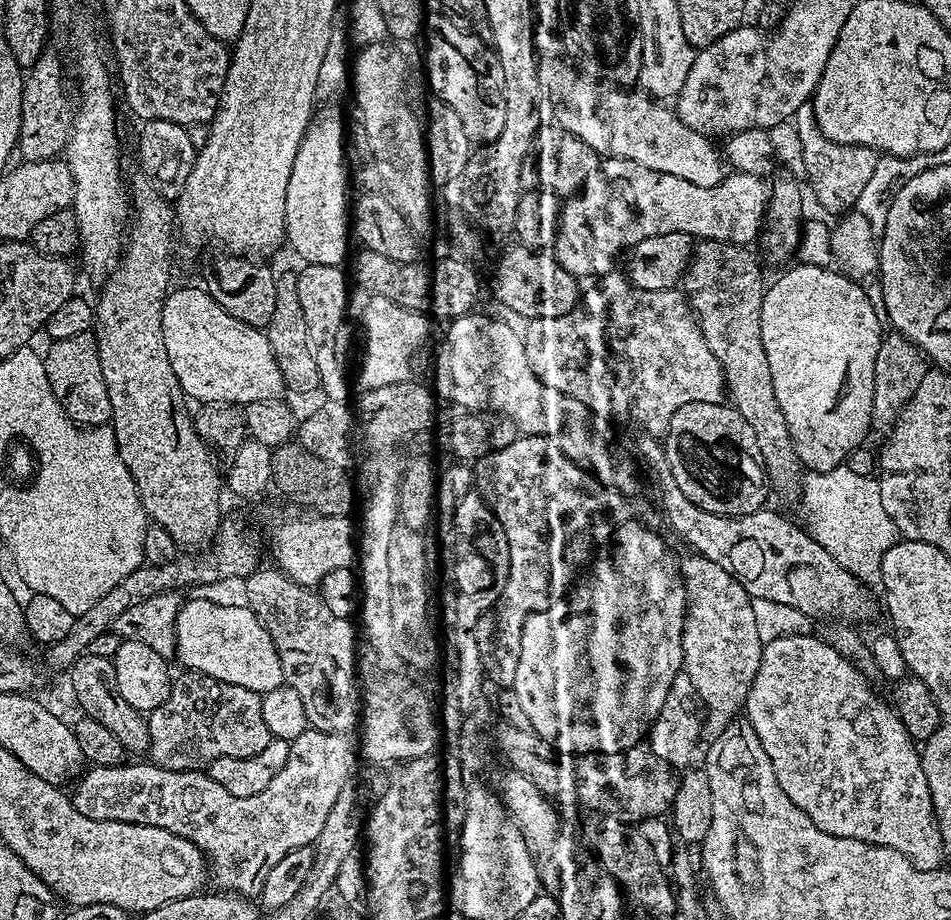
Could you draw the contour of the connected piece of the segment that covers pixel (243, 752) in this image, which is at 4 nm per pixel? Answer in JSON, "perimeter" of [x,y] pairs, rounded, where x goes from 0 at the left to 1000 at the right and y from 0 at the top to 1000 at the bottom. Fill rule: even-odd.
{"perimeter":[[[193,733],[180,745],[178,758],[160,774],[155,775],[156,808],[155,821],[165,835],[180,839],[204,839],[211,834],[210,826],[222,828],[237,822],[238,824],[263,824],[275,820],[282,808],[287,804],[275,780],[274,755],[256,746],[240,745],[238,741],[209,733]]]}

